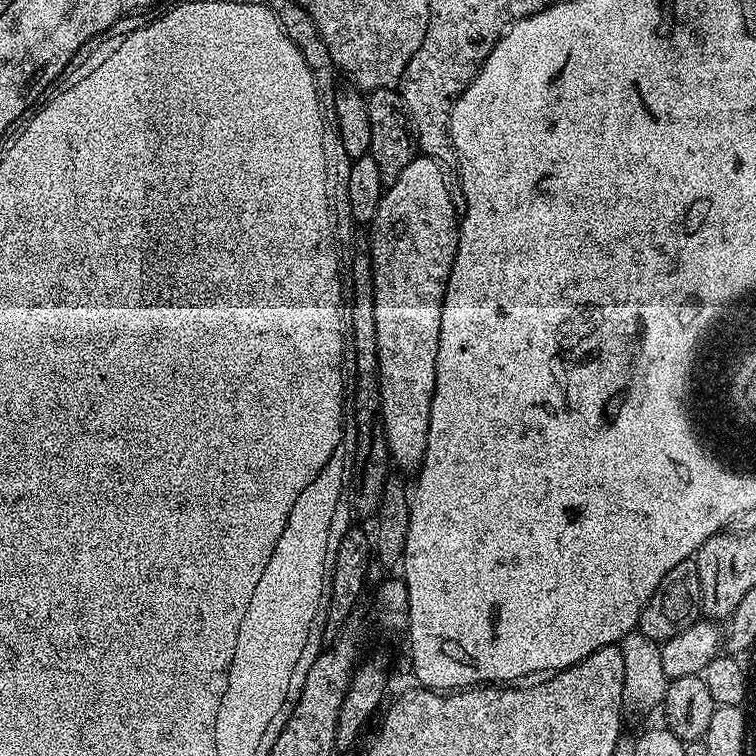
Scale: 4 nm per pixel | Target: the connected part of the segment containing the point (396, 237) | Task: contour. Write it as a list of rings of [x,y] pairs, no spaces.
[[[423,154],[413,155],[410,166],[398,174],[395,182],[384,189],[378,214],[370,225],[372,242],[372,287],[374,326],[378,346],[376,363],[380,373],[380,418],[384,421],[384,437],[391,463],[400,468],[419,469],[428,449],[430,406],[436,393],[436,359],[442,330],[444,292],[458,250],[460,226],[458,204],[448,193],[441,161]]]

